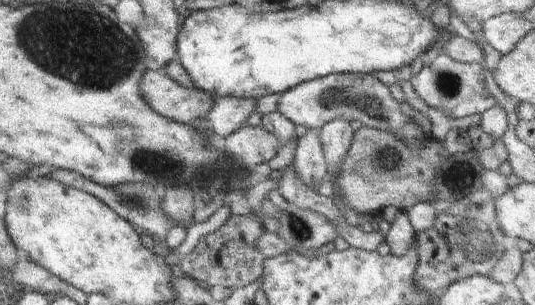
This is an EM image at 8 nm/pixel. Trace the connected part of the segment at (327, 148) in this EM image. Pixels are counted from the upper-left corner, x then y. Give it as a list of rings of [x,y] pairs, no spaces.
[[[334,118],[319,129],[329,169],[327,179],[335,178],[338,173],[337,167],[341,164],[341,159],[350,147],[354,133],[350,122],[346,118]]]

